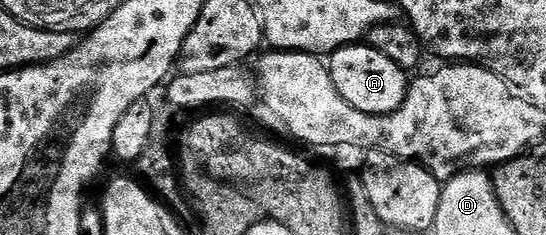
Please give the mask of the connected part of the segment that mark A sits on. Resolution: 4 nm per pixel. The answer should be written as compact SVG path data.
M370 43L350 44L347 48L338 48L336 52L330 53L329 71L333 78L333 86L337 86L341 98L345 98L349 106L365 114L393 114L407 97L408 73L403 72L401 66L397 66L397 62L385 58L385 54L381 54L379 49Z

